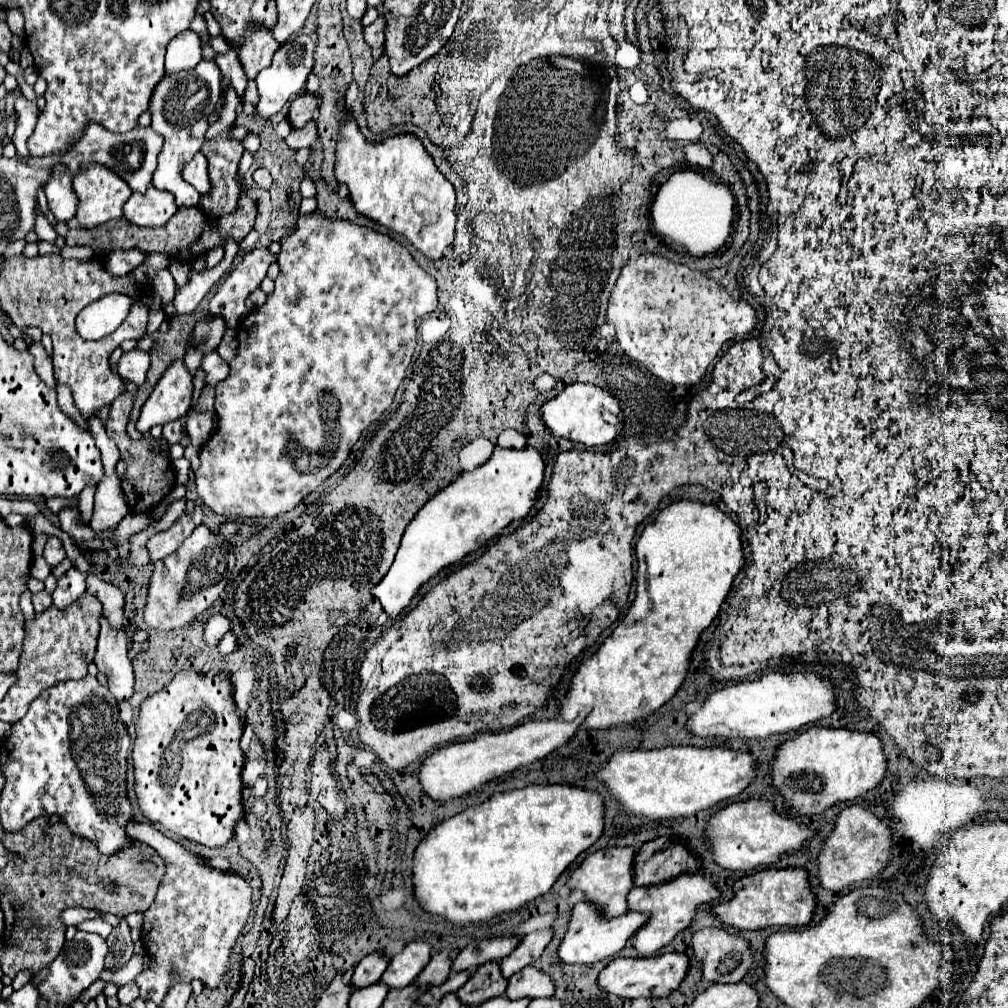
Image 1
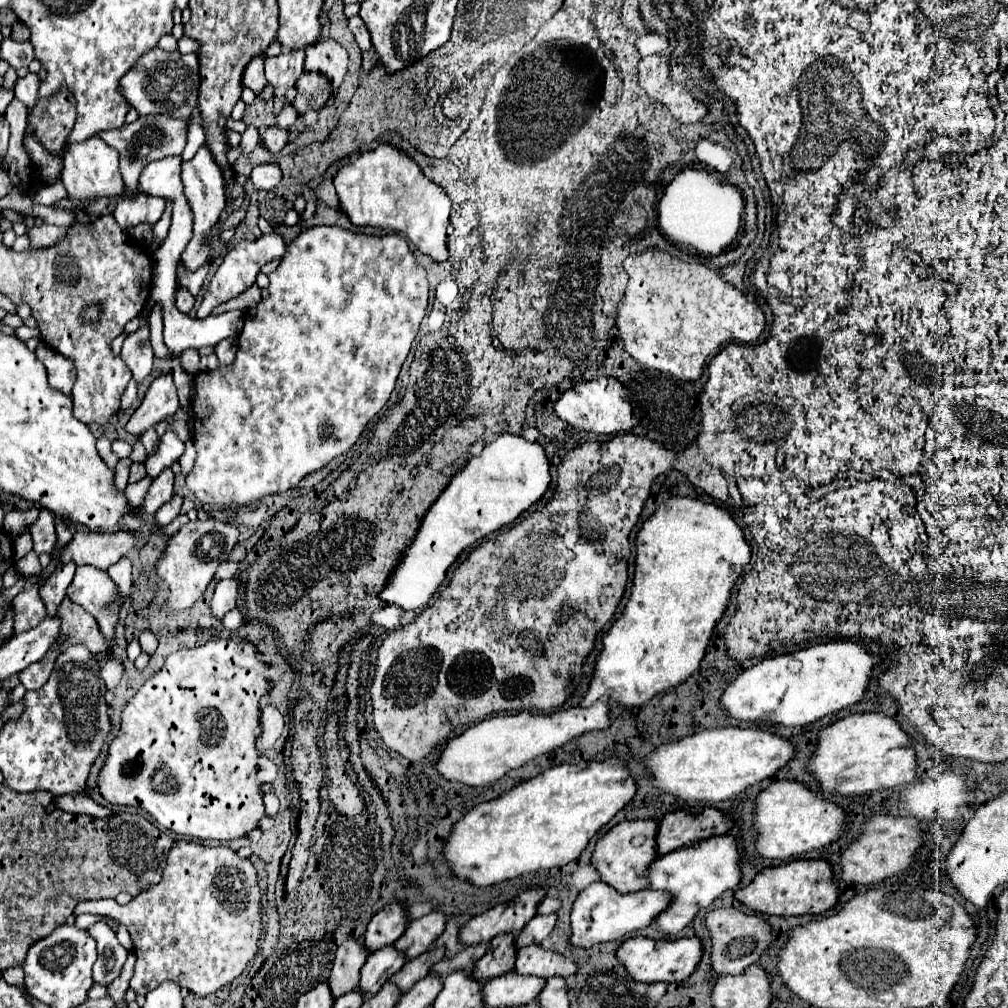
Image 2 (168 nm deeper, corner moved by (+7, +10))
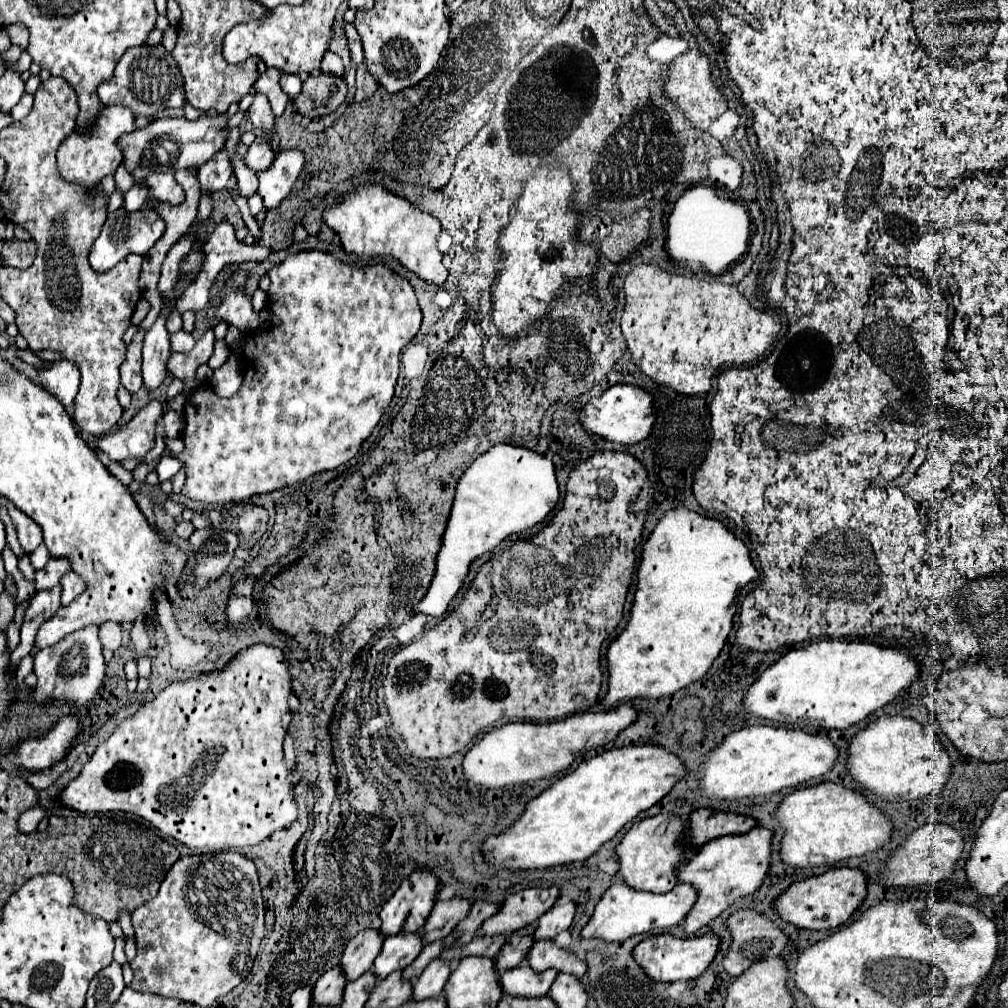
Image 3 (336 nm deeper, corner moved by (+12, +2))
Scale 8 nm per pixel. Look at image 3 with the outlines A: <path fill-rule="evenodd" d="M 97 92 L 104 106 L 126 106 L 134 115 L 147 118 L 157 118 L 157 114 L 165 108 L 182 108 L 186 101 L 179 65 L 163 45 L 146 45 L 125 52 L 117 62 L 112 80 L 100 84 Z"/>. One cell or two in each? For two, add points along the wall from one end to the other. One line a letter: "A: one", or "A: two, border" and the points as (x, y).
A: one

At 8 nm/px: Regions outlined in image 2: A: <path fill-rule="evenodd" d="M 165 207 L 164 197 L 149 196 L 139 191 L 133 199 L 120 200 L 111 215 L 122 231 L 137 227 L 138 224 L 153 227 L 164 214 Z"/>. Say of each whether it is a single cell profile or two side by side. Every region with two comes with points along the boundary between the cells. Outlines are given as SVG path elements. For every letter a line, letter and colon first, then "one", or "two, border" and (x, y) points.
A: one

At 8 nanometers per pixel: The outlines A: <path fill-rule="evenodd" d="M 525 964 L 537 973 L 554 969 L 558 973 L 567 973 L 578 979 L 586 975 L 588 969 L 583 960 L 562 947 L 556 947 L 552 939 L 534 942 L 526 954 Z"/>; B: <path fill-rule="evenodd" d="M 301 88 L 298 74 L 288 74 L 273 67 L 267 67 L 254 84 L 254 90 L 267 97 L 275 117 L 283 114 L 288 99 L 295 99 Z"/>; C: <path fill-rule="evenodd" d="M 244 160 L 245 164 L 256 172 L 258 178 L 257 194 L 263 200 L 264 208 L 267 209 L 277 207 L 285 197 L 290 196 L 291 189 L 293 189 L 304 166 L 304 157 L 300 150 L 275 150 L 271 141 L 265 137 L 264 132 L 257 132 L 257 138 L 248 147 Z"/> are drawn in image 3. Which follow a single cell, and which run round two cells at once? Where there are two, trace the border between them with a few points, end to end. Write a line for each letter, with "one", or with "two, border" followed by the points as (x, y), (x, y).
A: one
B: two, border (281, 72), (279, 87), (288, 98)
C: two, border (276, 150), (271, 163), (264, 169), (256, 172)

